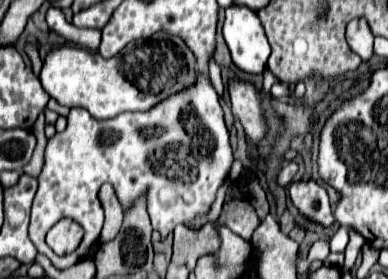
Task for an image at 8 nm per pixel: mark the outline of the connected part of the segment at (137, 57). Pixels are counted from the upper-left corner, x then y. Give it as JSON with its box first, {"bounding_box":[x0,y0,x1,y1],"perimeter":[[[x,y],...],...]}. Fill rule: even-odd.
{"bounding_box":[41,31,197,119],"perimeter":[[[159,31],[149,39],[139,39],[121,51],[121,55],[103,59],[97,51],[83,47],[53,49],[41,69],[43,89],[65,107],[83,107],[95,119],[113,119],[125,111],[149,111],[169,95],[191,89],[197,83],[197,57],[183,39]]]}

